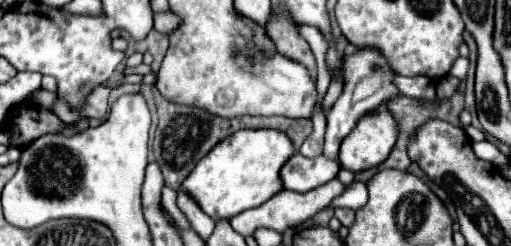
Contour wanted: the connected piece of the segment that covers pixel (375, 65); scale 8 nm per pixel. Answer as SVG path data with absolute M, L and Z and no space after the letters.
M362 46L358 52L342 58L342 78L344 78L344 90L332 110L326 114L326 142L324 142L324 154L332 160L338 160L338 148L340 142L352 132L358 118L380 104L388 104L394 98L400 98L400 90L394 82L396 72L392 70L388 58L382 54L378 46Z

